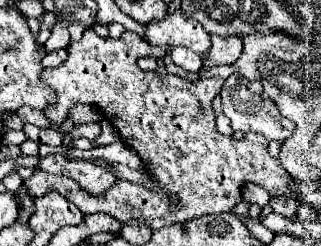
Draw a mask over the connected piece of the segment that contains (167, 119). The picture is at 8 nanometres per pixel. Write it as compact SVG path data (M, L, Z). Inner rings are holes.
M89 27L77 43L69 43L67 53L69 57L65 63L43 71L43 81L57 93L57 105L47 107L45 111L47 119L57 125L63 123L69 109L77 103L99 109L107 121L115 125L121 141L141 157L147 175L161 185L161 191L153 193L141 183L115 181L105 195L91 195L67 177L55 177L37 169L37 173L23 183L31 197L59 191L85 215L107 213L121 223L141 219L153 229L161 229L207 213L231 211L239 203L241 187L245 183L263 185L277 197L295 197L293 191L299 191L299 183L269 155L267 139L263 135L247 133L241 141L235 141L217 131L211 101L221 91L225 83L223 77L201 79L195 85L177 75L167 75L163 83L157 73L141 71L137 59L143 55L163 55L165 51L151 47L131 31L125 31L119 39L103 39ZM169 197L179 201L177 209L171 209Z

